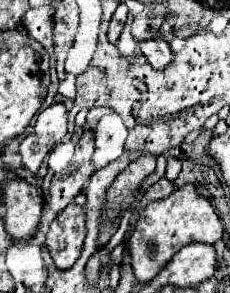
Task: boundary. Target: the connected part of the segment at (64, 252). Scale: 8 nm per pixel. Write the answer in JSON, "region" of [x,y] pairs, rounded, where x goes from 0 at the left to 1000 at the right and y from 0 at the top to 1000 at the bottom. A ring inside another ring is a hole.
{"region":[[[313,693],[226,754],[191,823],[252,918],[304,918],[339,891],[365,802],[365,720]]]}

